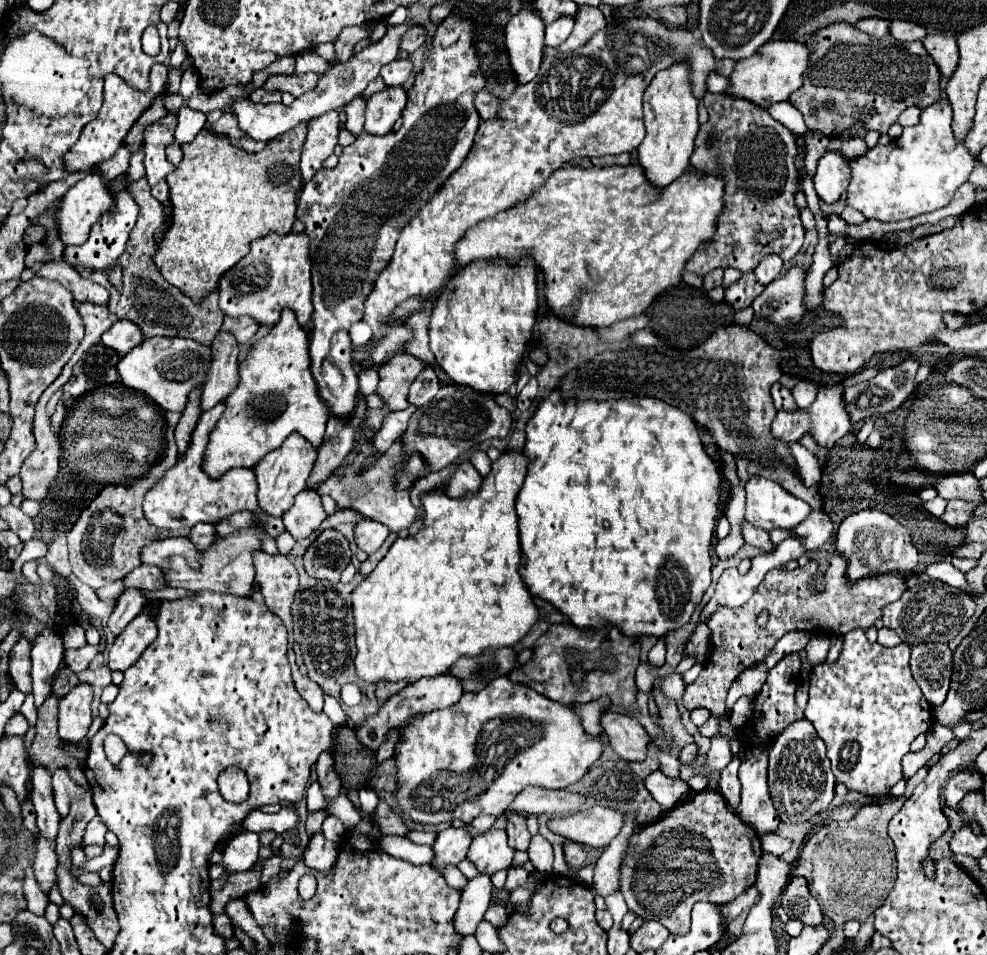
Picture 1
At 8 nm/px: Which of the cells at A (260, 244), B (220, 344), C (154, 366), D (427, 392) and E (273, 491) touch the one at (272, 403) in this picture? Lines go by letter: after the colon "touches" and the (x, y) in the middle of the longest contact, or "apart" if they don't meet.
A: touches (292, 313)
B: touches (236, 384)
C: apart
D: apart
E: touches (282, 443)

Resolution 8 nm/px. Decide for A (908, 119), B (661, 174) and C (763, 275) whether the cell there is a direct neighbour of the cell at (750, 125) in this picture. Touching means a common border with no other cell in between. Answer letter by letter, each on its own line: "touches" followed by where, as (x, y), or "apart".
A: apart
B: touches (693, 146)
C: touches (767, 255)

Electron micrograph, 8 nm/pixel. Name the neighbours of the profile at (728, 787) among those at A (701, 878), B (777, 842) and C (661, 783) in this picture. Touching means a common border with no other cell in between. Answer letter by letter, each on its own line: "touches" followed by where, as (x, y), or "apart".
A: touches (726, 802)
B: apart
C: apart

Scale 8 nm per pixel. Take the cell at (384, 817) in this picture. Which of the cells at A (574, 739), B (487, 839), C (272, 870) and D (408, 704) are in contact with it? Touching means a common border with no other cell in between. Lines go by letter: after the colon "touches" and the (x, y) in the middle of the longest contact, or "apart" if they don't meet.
A: touches (398, 812)
B: apart
C: apart
D: apart

